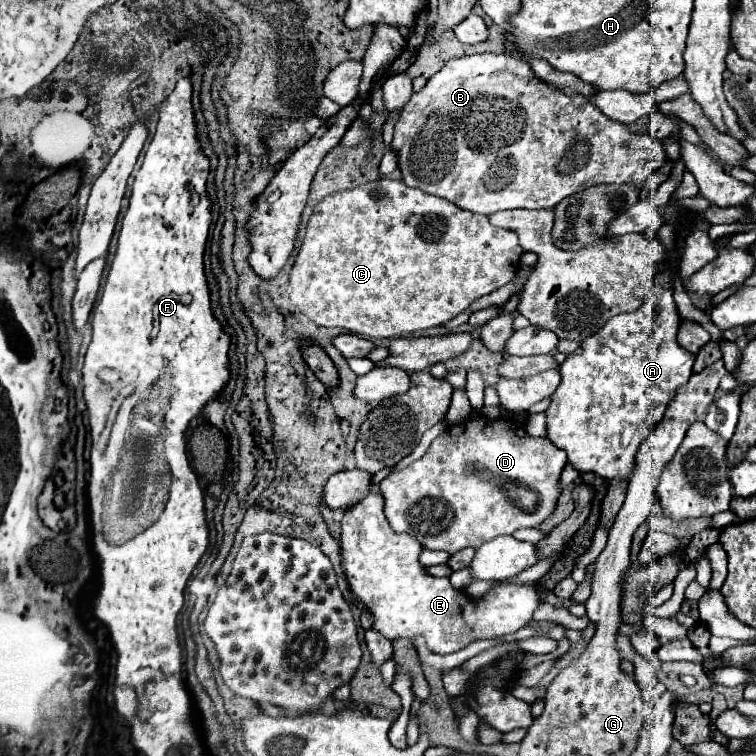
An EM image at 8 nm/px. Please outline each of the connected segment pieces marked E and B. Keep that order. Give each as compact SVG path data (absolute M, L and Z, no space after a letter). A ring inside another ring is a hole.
M370 492L366 498L358 500L354 506L344 510L344 518L340 522L342 528L342 568L350 590L364 604L364 608L374 616L374 630L384 634L388 640L414 640L416 636L424 636L426 644L436 654L450 654L474 640L482 638L498 638L504 634L512 634L526 626L532 618L532 612L538 608L540 598L532 586L516 586L516 584L498 584L490 590L482 600L472 600L460 590L452 588L448 578L434 578L424 574L424 566L418 562L422 546L410 534L396 534L386 516L384 516L384 498L380 492Z
M490 52L462 56L462 58L454 58L454 60L446 62L446 66L440 72L436 72L420 92L414 92L410 102L404 106L400 120L396 122L390 150L394 150L398 156L398 168L402 172L402 180L406 186L420 188L426 194L450 200L452 204L456 204L462 210L470 210L470 212L486 214L486 216L494 214L498 210L508 210L508 208L554 208L562 198L576 194L578 190L584 190L586 186L596 186L596 184L632 184L638 190L642 190L646 186L646 182L650 180L650 176L654 172L658 172L668 160L668 156L662 148L662 142L650 138L648 134L632 134L626 124L606 118L596 106L592 106L588 102L588 98L584 98L580 94L568 96L568 94L554 90L552 86L544 84L542 80L538 80L534 76L528 62L518 60L516 56L490 54Z

